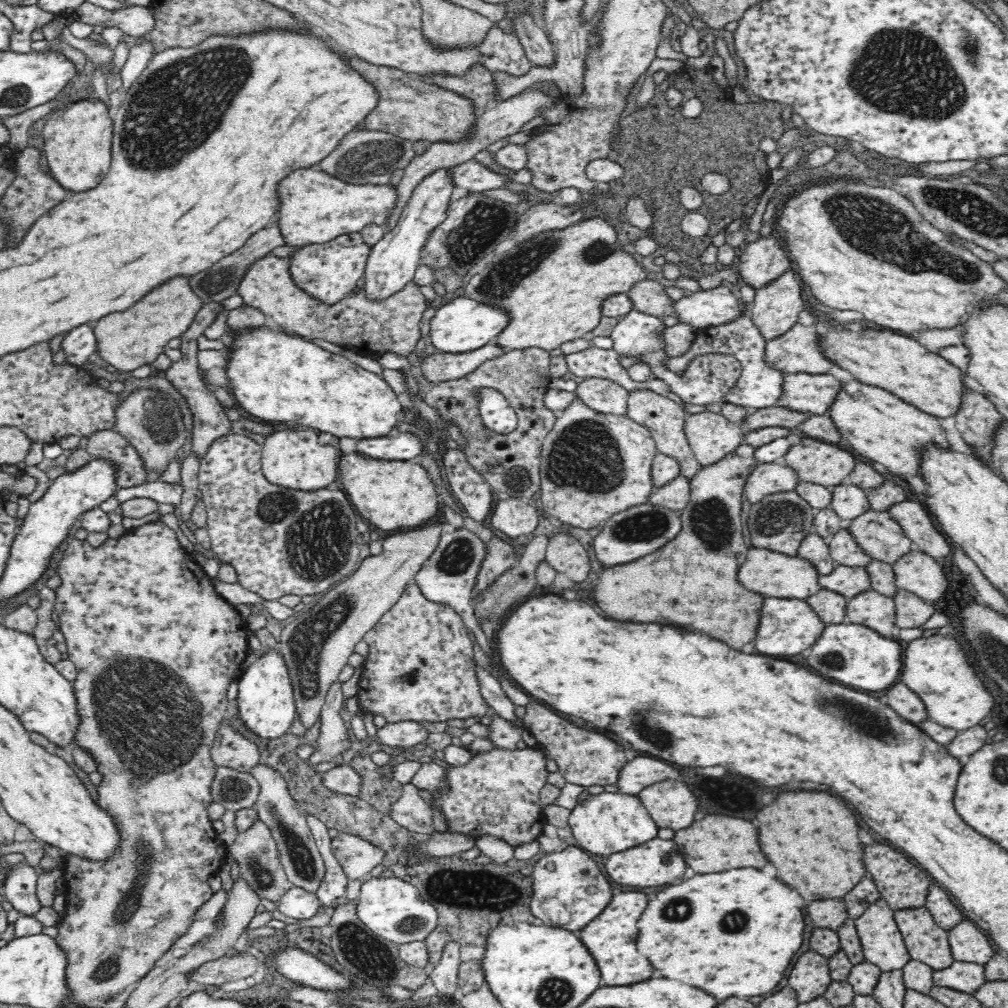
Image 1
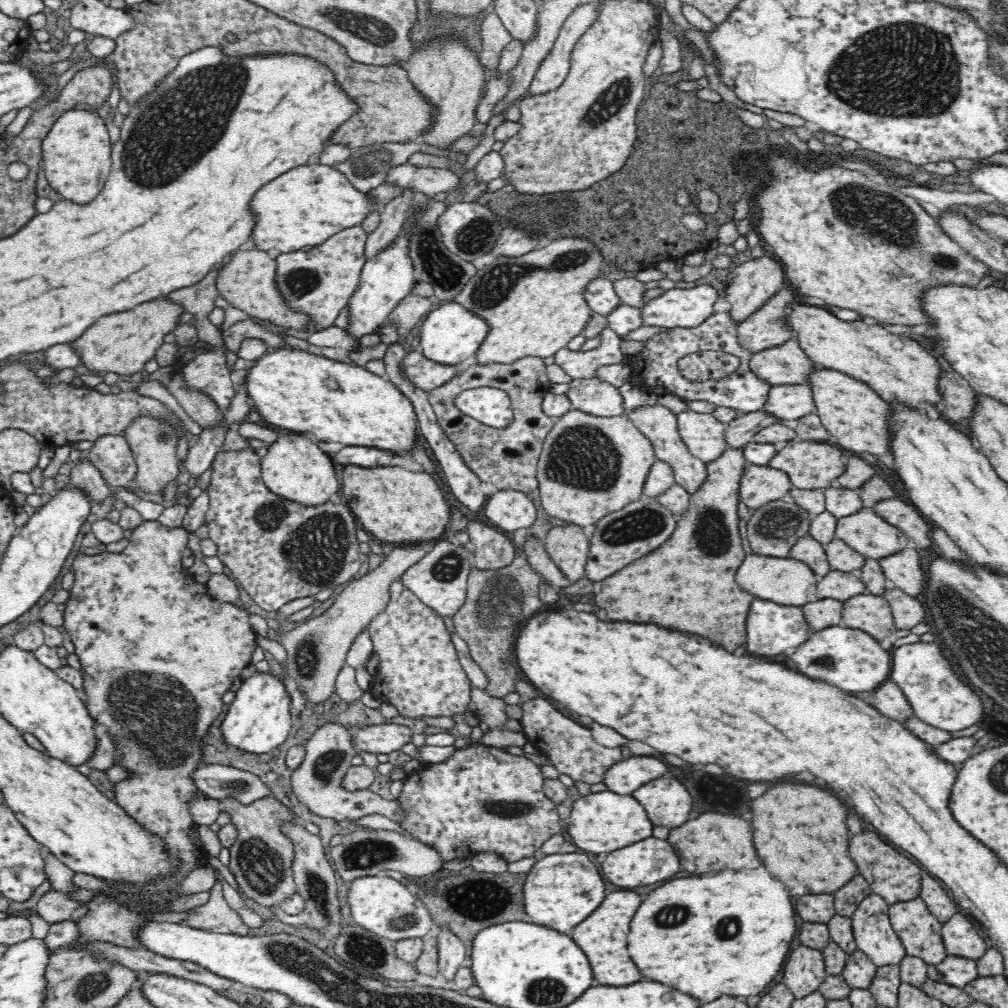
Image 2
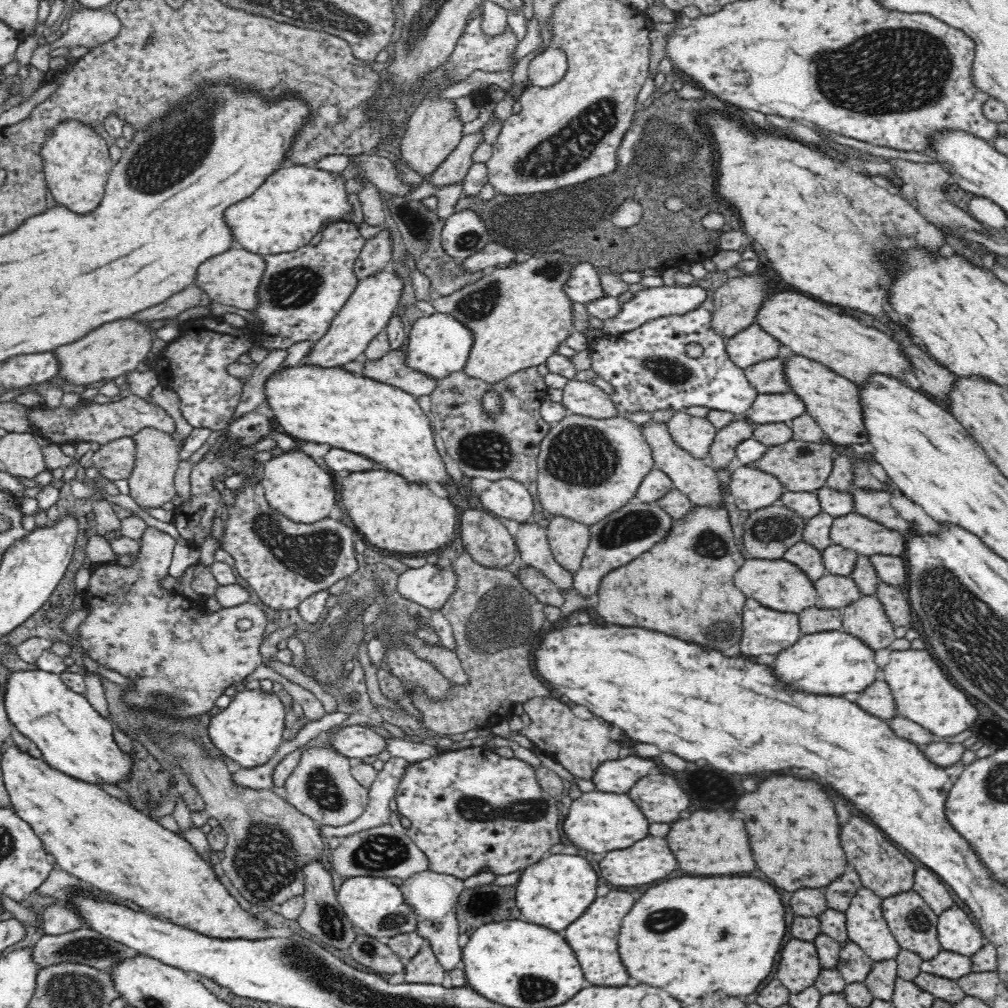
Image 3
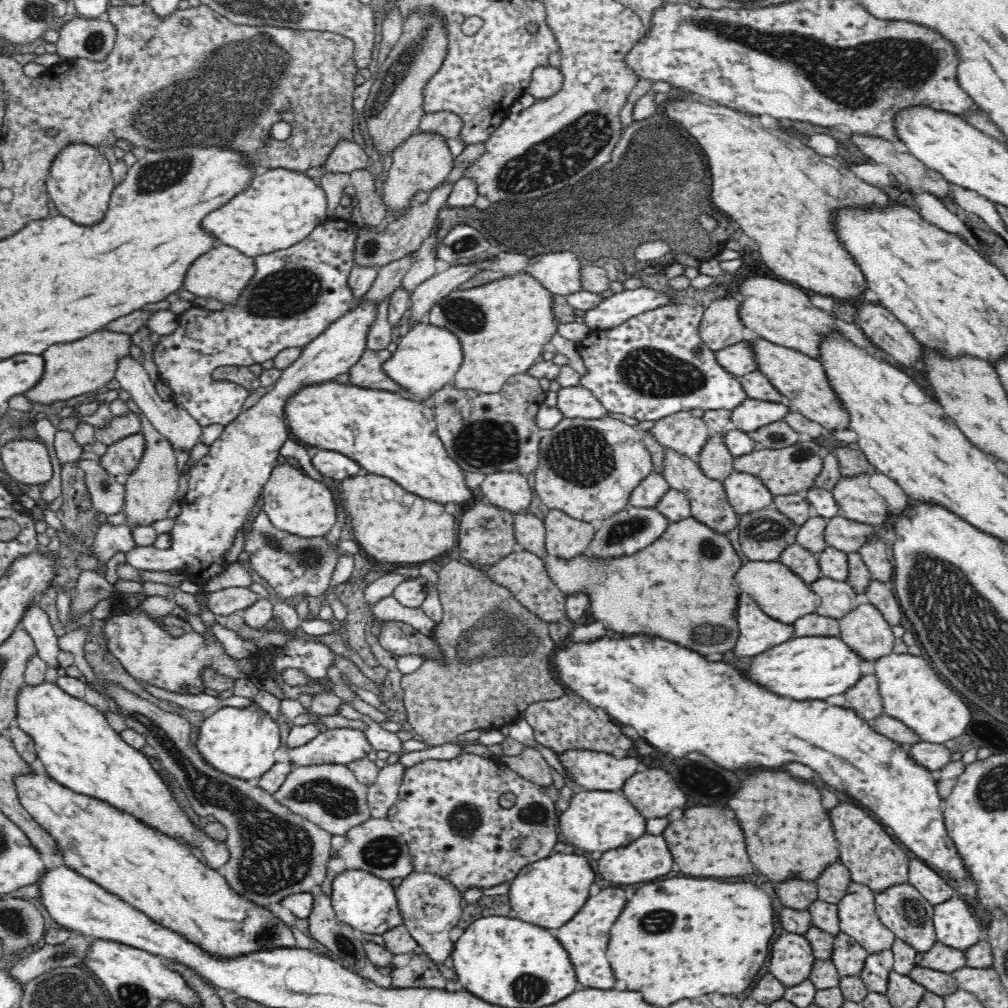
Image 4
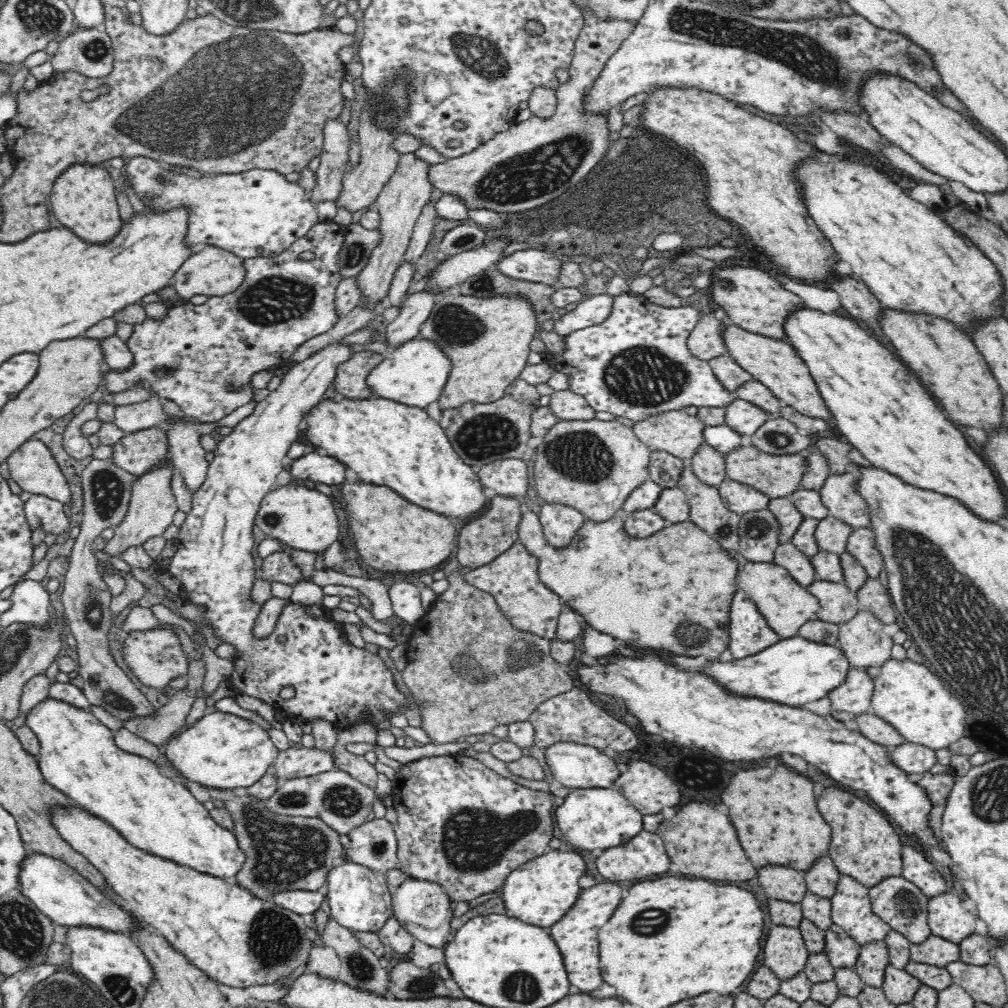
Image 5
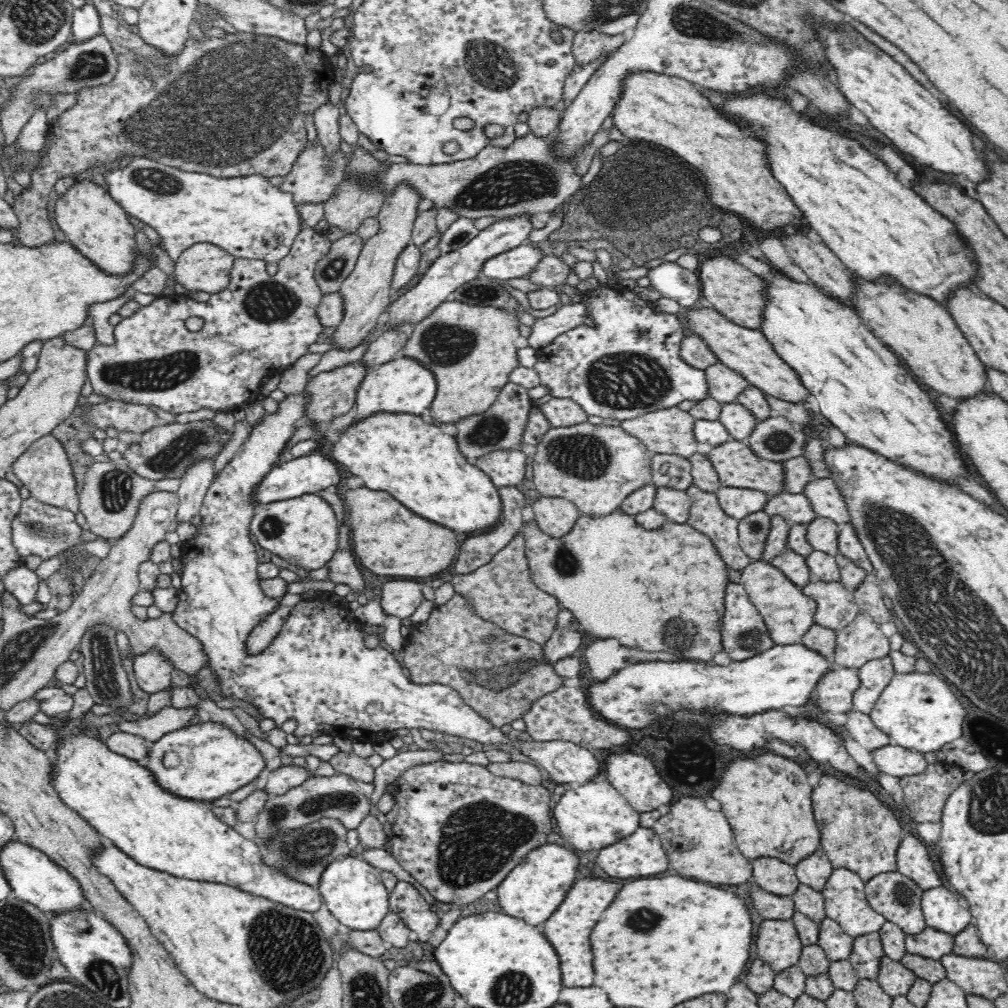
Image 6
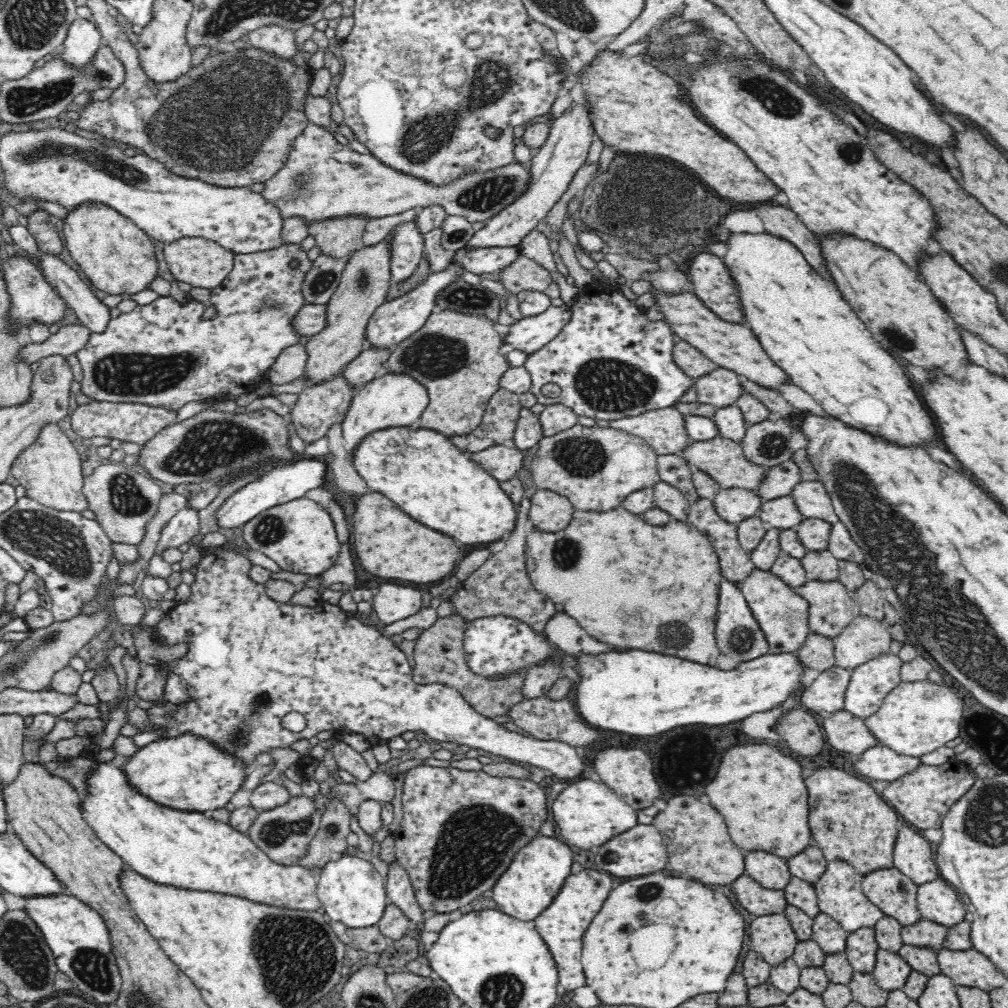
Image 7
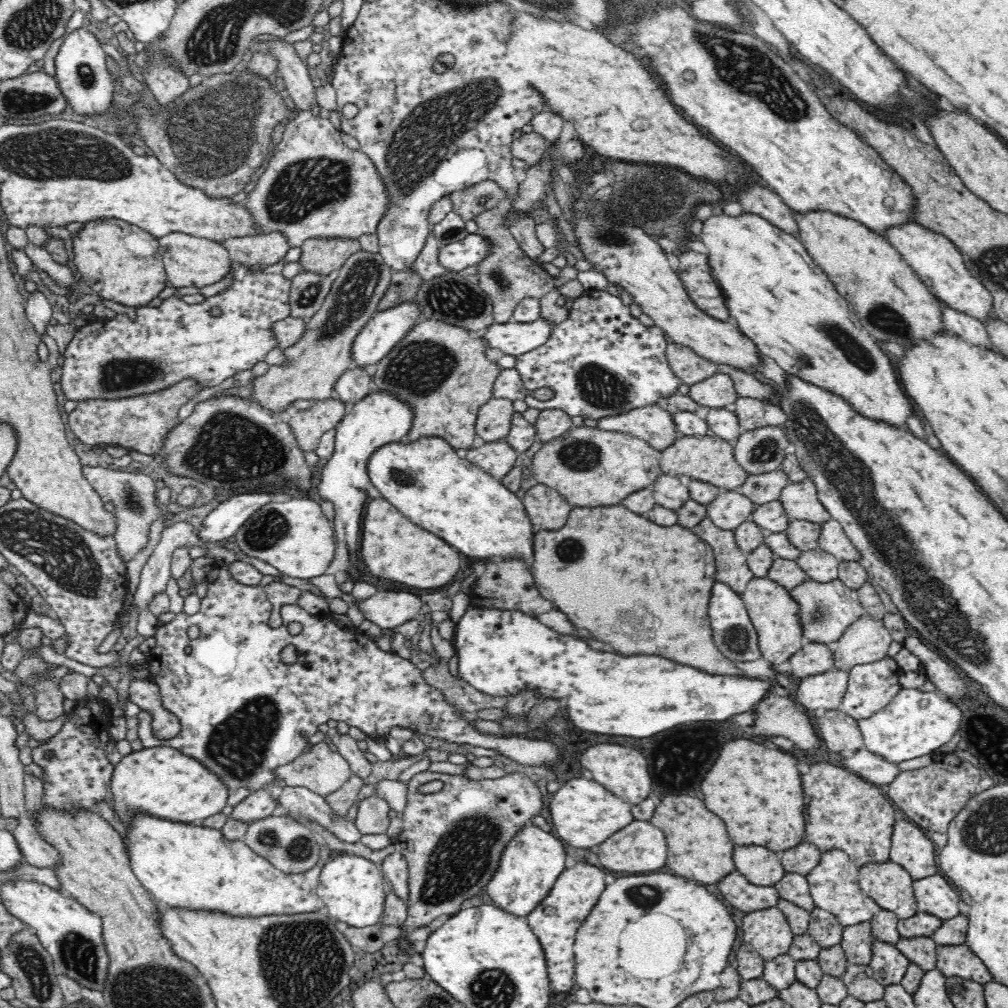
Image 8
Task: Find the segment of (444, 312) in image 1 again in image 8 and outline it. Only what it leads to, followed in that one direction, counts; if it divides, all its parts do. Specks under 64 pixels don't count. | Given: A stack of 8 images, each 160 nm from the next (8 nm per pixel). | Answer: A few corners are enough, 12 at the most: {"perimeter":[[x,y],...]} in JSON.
{"perimeter":[[372,390],[335,427],[318,496],[356,560],[378,448],[401,442],[411,412]]}

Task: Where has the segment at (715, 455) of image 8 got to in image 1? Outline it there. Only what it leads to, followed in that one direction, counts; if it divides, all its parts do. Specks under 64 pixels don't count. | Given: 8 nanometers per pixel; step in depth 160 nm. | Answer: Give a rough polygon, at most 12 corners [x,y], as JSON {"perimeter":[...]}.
{"perimeter":[[797,439],[781,462],[833,488],[856,460],[838,445]]}

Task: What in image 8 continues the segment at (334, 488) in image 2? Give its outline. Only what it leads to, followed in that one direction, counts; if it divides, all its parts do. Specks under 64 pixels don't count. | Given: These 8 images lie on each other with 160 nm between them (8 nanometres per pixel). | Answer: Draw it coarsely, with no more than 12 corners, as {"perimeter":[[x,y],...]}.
{"perimeter":[[276,500],[232,541],[292,578],[324,575],[336,550],[320,503]]}

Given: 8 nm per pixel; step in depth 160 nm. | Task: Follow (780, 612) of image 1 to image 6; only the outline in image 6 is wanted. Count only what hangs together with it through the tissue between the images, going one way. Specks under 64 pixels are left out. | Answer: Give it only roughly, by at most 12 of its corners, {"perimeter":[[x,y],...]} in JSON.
{"perimeter":[[743,586],[726,588],[722,645],[732,661],[775,643]]}

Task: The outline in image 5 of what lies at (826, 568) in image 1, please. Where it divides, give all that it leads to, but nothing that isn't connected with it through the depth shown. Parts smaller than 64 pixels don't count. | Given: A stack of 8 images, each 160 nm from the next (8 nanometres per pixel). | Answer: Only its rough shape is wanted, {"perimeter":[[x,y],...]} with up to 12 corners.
{"perimeter":[[791,542],[774,551],[774,563],[804,588],[816,581],[810,557]]}

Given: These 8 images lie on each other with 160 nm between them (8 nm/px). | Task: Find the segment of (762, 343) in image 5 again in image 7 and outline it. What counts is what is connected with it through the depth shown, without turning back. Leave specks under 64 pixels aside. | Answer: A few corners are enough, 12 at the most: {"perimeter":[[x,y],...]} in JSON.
{"perimeter":[[693,291],[658,294],[674,334],[718,367],[778,390],[790,376],[747,324]]}

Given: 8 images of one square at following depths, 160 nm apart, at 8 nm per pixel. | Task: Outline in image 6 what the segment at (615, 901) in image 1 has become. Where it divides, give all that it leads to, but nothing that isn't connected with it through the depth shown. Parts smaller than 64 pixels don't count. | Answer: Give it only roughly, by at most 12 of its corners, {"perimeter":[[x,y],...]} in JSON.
{"perimeter":[[584,878],[544,922],[562,982],[592,986],[590,928],[618,884]]}

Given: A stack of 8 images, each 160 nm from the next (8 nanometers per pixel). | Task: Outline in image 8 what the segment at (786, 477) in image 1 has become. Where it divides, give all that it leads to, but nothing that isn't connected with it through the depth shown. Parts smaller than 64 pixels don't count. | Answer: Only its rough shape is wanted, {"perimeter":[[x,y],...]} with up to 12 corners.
{"perimeter":[[722,490],[706,505],[722,531],[750,520],[755,504],[738,490]]}

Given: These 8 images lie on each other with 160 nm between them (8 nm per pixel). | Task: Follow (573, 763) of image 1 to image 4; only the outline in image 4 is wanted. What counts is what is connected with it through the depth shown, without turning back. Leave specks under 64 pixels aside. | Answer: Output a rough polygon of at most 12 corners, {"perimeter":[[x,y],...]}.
{"perimeter":[[566,694],[522,718],[556,756],[632,746],[618,726]]}

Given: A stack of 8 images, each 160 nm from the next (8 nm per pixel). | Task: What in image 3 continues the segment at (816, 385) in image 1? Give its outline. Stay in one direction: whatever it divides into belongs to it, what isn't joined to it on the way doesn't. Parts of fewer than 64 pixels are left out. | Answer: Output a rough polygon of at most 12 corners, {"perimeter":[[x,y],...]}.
{"perimeter":[[794,392],[759,394],[744,417],[785,423],[807,412]]}

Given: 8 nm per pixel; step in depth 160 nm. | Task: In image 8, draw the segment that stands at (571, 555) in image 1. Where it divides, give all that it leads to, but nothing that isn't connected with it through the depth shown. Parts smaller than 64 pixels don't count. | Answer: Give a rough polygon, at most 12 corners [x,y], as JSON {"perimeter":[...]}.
{"perimeter":[[540,483],[523,503],[532,524],[562,528],[572,507]]}

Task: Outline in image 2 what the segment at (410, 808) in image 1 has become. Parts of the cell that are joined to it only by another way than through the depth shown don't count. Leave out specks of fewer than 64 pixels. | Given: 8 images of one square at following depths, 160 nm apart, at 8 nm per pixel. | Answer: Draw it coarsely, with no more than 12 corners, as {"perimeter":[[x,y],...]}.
{"perimeter":[[331,721],[305,744],[291,788],[312,814],[357,821],[400,824],[399,799],[348,791],[340,782],[358,754]]}

